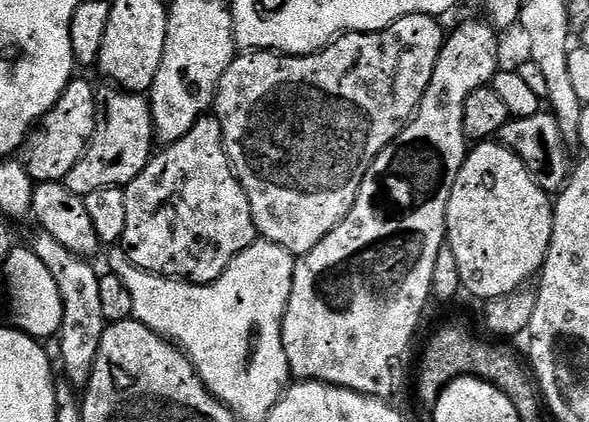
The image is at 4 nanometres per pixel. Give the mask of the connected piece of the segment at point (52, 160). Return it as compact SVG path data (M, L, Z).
M73 78L56 104L29 131L18 158L26 173L30 173L33 184L63 183L70 169L78 165L96 132L96 93L97 88L91 87L86 80Z

